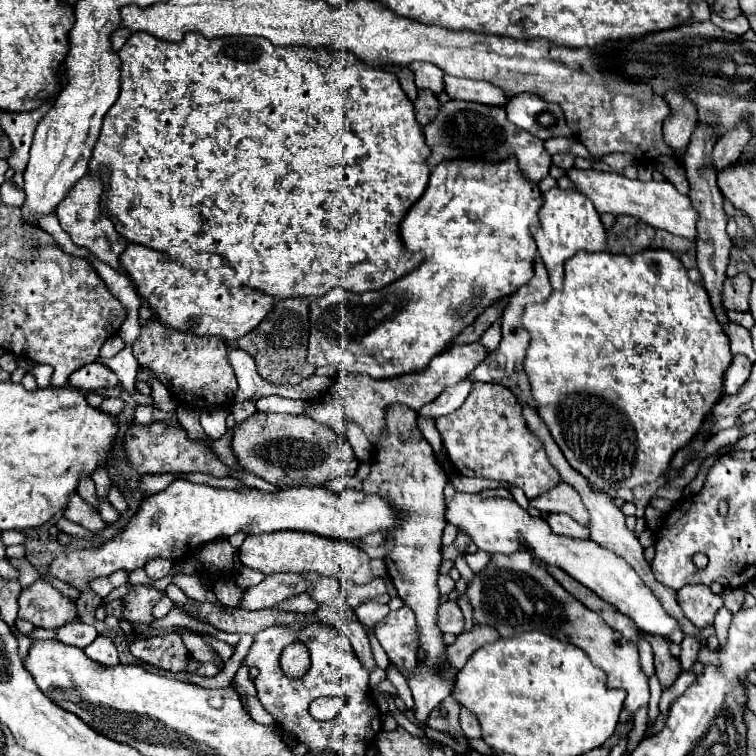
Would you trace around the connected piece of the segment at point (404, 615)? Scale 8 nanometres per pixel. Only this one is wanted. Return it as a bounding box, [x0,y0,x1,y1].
[374,606,418,672]

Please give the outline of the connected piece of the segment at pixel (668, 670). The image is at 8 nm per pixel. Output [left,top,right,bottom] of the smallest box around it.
[644,634,682,688]

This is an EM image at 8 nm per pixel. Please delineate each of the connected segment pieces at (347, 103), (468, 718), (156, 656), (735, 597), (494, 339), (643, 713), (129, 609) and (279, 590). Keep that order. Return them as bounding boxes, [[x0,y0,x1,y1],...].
[[88,32,430,340],[460,708,482,740],[130,634,188,672],[724,588,742,612],[478,320,500,352],[627,708,648,755],[124,586,164,622],[238,572,310,610]]

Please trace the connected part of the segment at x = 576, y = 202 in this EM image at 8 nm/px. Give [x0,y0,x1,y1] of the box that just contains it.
[534,186,604,290]

